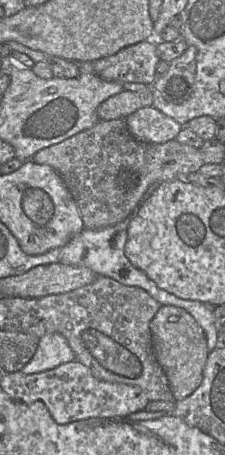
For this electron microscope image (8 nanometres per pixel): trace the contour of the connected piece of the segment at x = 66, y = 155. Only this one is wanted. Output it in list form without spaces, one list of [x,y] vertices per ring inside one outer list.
[[[123,118],[99,120],[91,128],[39,150],[31,159],[37,164],[52,167],[58,173],[77,204],[84,227],[90,230],[111,227],[122,222],[138,210],[151,185],[174,179],[186,180],[189,174],[197,172],[204,164],[198,148],[182,144],[176,139],[165,143],[139,141],[130,133]]]

